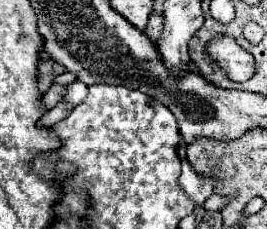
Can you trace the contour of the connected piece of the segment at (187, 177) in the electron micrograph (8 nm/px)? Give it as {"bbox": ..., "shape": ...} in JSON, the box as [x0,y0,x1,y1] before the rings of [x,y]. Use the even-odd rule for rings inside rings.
{"bbox":[179,161,213,205],"shape":[[[183,161],[183,171],[179,177],[179,185],[183,185],[183,191],[195,199],[197,205],[203,205],[203,201],[213,193],[213,183],[207,175],[199,175],[195,173],[195,169],[191,167],[191,163]]]}

